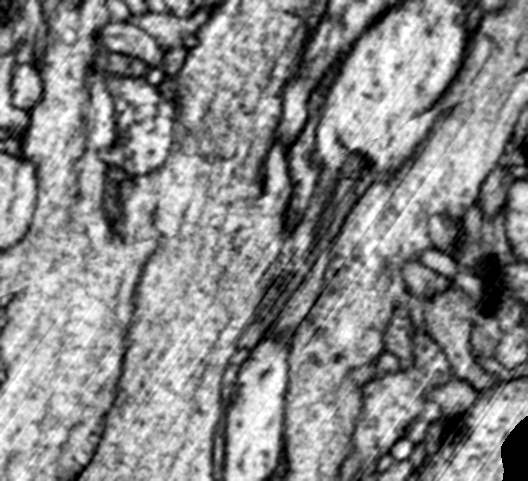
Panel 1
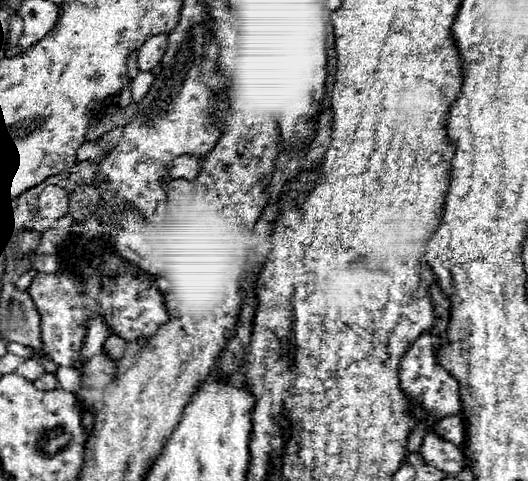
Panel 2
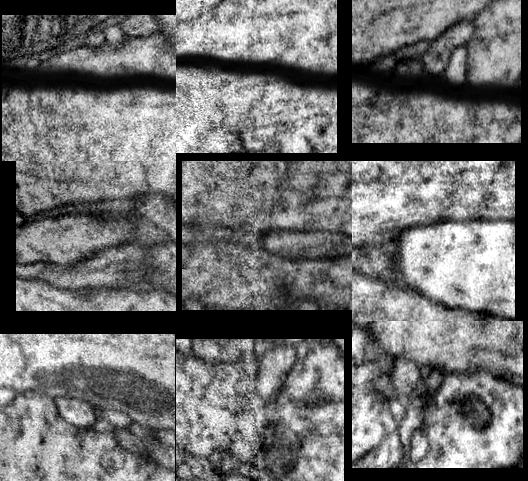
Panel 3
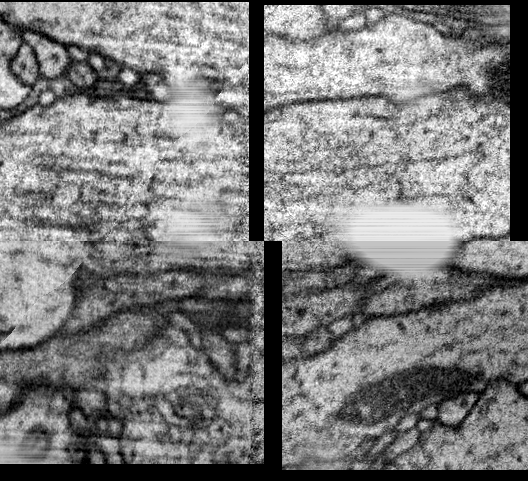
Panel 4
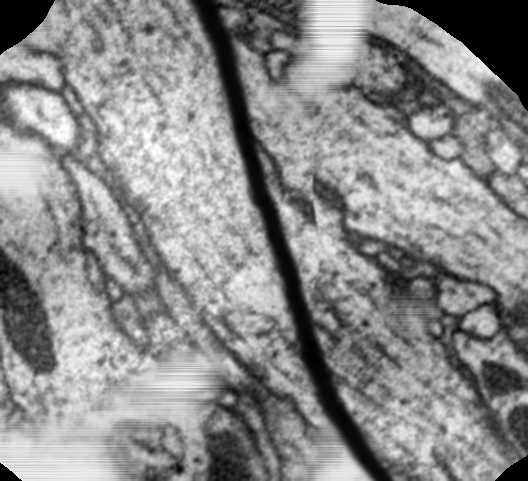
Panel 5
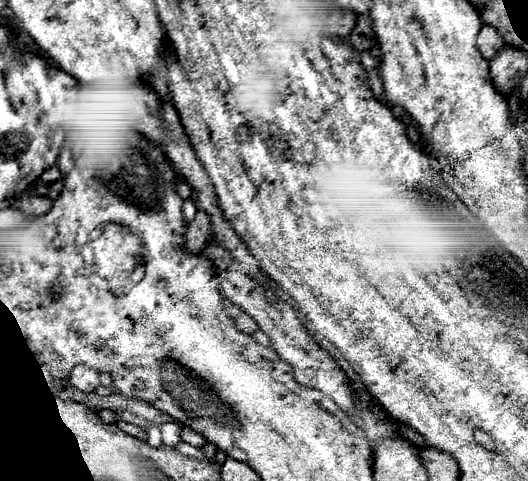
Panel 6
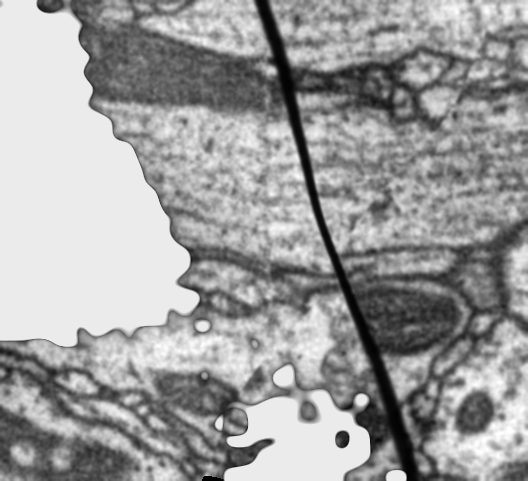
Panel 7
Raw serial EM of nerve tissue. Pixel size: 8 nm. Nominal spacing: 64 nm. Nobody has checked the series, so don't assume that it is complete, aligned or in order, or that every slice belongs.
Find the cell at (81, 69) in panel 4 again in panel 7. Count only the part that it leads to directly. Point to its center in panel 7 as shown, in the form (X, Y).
(404, 105)

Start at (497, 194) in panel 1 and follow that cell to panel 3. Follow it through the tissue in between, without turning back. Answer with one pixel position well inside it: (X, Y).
(404, 378)

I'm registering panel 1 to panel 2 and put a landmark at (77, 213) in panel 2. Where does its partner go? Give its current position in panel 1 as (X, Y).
(491, 336)

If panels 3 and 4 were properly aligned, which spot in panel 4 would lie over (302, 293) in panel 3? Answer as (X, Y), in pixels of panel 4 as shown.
(212, 324)

